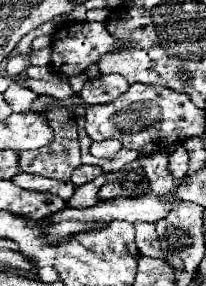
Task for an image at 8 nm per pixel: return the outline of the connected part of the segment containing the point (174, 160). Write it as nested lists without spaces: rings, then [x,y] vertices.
[[[180,147],[180,151],[172,153],[168,159],[168,171],[172,177],[182,179],[188,173],[188,151],[184,147]]]

